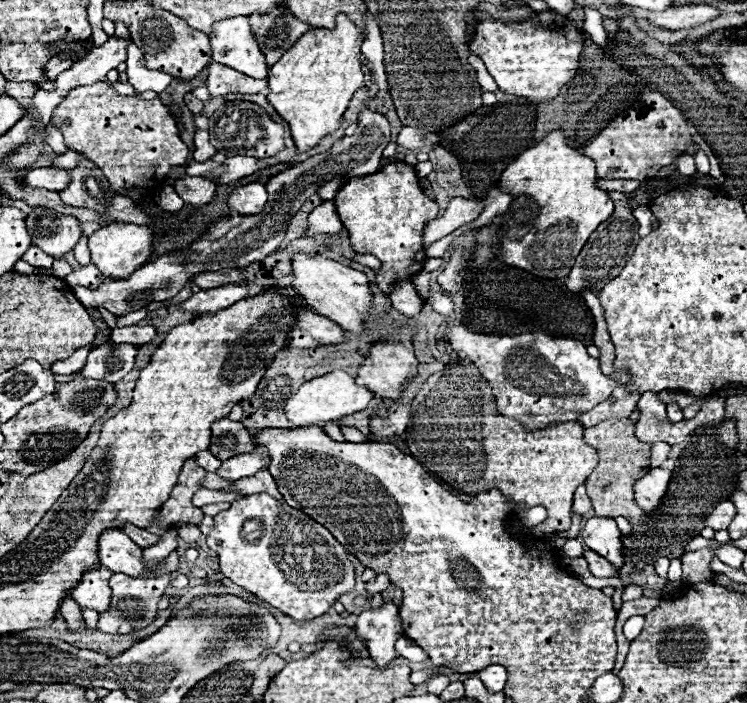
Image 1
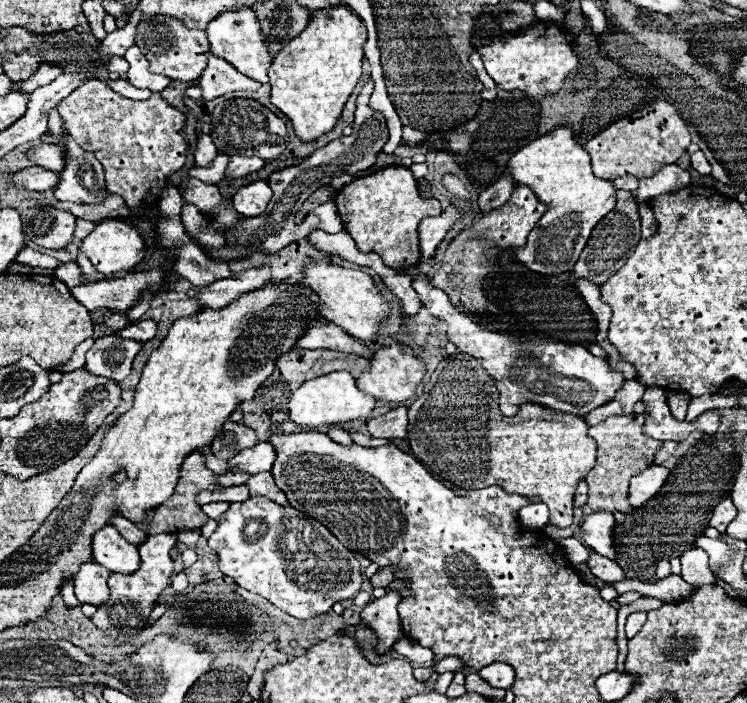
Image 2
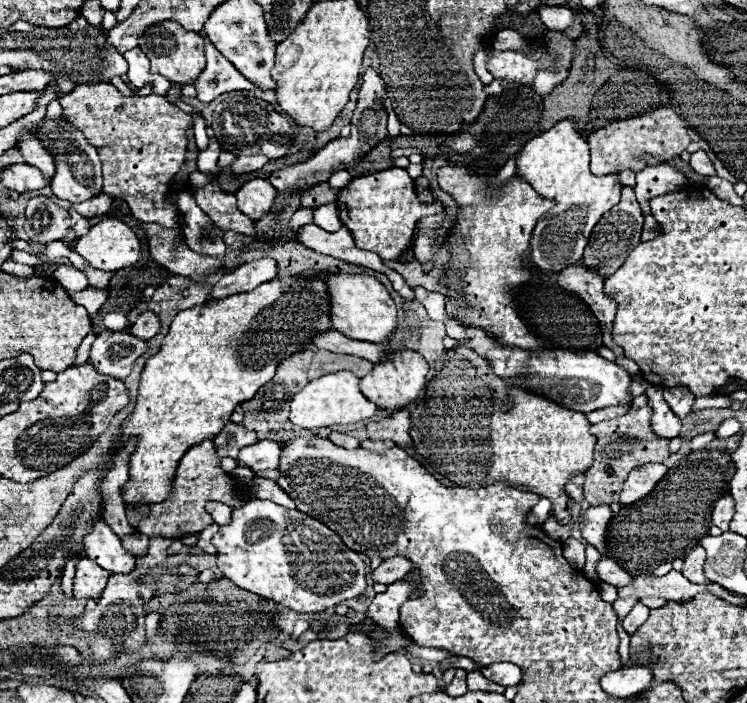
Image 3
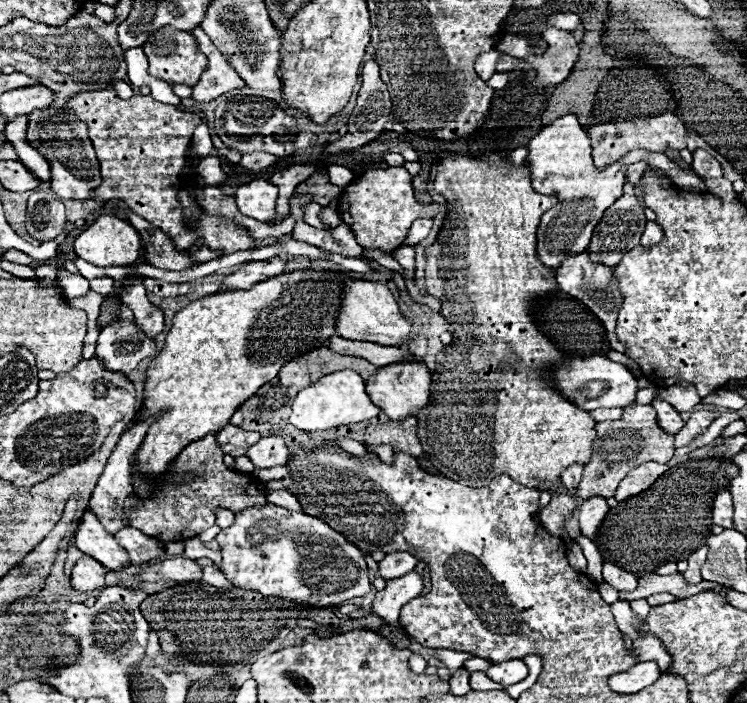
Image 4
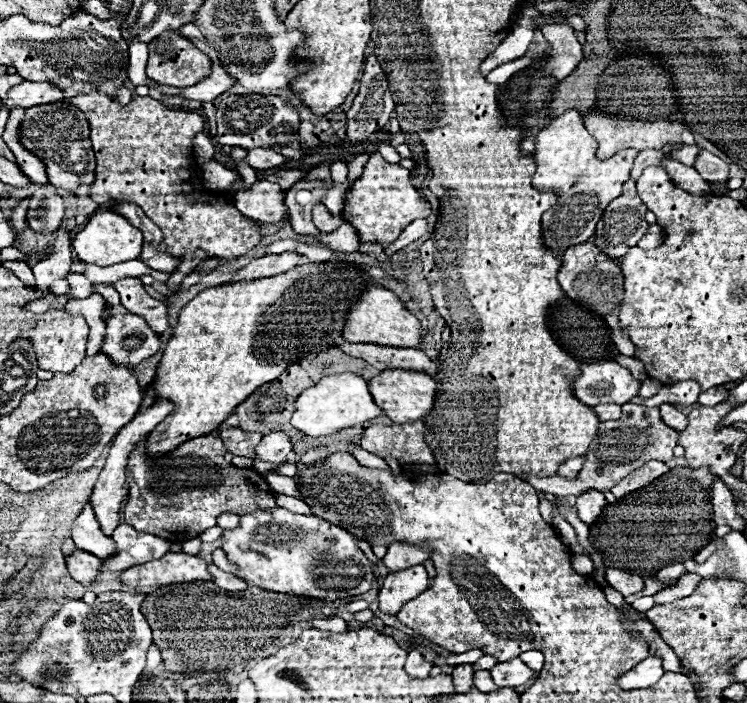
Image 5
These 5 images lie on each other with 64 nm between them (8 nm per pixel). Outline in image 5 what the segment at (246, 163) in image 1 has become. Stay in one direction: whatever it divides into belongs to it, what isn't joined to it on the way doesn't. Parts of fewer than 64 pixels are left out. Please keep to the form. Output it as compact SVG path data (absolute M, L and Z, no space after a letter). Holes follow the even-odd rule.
M252 148L252 150L248 150L248 156L244 160L256 170L274 168L274 166L280 166L280 164L288 162L286 156L282 156L276 150L268 150L268 148Z

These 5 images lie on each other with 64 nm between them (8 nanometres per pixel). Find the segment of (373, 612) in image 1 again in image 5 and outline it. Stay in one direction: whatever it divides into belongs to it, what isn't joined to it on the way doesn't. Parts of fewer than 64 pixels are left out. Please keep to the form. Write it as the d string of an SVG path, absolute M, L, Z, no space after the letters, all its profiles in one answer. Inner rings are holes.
M416 564L406 570L388 572L378 594L380 610L394 616L404 602L418 596L428 588L428 574L424 564Z

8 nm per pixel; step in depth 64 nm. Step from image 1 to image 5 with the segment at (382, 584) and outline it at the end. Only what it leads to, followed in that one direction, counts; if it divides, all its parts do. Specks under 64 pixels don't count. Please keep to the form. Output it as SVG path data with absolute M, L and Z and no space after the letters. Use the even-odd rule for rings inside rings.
M394 542L388 546L388 554L384 556L384 564L390 572L410 568L414 564L422 564L430 560L430 548L428 546L416 546L406 542Z

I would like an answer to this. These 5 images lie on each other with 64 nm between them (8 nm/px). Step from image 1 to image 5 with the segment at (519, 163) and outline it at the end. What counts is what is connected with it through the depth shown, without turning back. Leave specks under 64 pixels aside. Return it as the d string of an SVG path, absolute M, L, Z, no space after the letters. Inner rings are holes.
M566 110L554 118L536 138L534 158L538 170L532 184L536 188L552 190L558 196L558 204L542 216L544 244L552 250L566 250L594 236L594 228L602 218L604 208L622 194L622 184L630 178L630 168L638 156L636 150L622 150L612 158L600 160L596 158L596 150L598 142L586 130L578 110ZM666 160L664 166L668 168L670 178L686 192L690 194L710 194L710 184L692 168L692 166L682 166L680 162Z

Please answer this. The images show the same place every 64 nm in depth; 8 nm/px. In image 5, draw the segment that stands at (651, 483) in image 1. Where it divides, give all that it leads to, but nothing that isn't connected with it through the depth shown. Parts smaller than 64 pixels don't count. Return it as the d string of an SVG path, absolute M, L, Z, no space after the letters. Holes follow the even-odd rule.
M650 460L646 462L642 468L630 472L626 478L622 478L614 488L612 488L612 494L616 498L622 498L630 492L636 492L640 488L644 488L646 484L654 482L656 478L660 478L662 474L666 474L670 468L664 464L664 462L658 462L658 460Z

